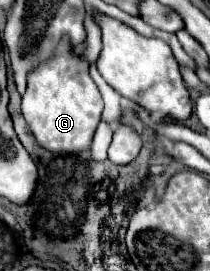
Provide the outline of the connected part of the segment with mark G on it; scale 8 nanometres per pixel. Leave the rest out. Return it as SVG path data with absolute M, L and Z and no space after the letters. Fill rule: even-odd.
M62 41L58 53L54 53L50 61L42 61L38 69L30 71L28 89L22 95L22 115L38 145L44 149L52 153L78 153L88 149L102 109L102 97L88 75L88 63L82 55L74 53L70 41Z

